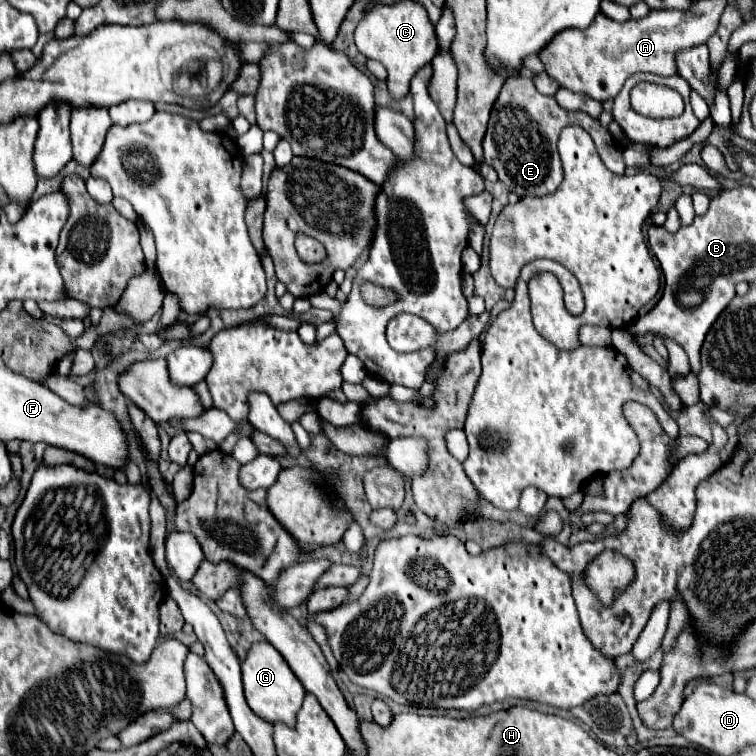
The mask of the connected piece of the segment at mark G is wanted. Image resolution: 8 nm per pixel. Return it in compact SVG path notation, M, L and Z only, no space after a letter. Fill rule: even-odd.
M255 643L247 655L247 659L241 661L243 671L243 687L245 687L245 699L255 715L259 715L267 723L285 723L287 727L295 727L295 715L303 703L305 689L283 659L283 655L271 647L271 643Z

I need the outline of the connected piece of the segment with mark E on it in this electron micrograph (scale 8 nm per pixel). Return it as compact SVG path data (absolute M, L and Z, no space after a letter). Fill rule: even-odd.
M525 77L507 79L507 83L501 87L501 93L491 109L489 127L483 139L485 163L489 163L497 171L499 181L511 193L517 193L519 197L549 195L559 187L563 179L561 159L557 153L557 139L561 129L567 125L591 129L591 139L595 141L599 157L607 165L607 169L613 171L615 175L625 173L623 151L619 143L611 137L611 133L599 123L599 119L593 119L581 111L565 111L555 103L553 97L541 95L535 89L533 81Z

